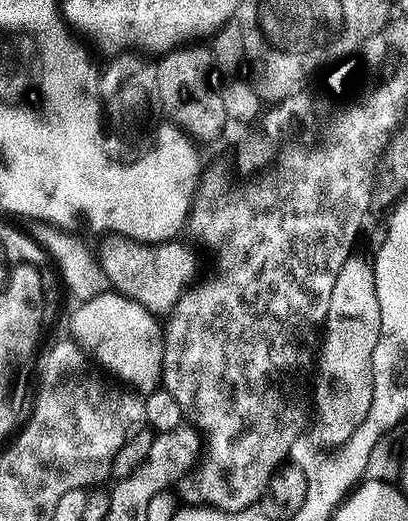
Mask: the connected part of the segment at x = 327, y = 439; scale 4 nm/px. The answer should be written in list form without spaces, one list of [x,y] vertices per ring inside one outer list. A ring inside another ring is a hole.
[[[353,254],[342,266],[342,270],[338,270],[338,278],[334,282],[334,294],[330,294],[330,310],[328,318],[324,321],[322,329],[322,343],[318,349],[318,371],[314,376],[314,426],[318,430],[318,438],[320,443],[329,446],[339,446],[347,442],[354,434],[354,430],[358,430],[358,426],[362,426],[362,422],[366,418],[366,414],[370,414],[370,406],[374,398],[374,370],[372,363],[374,362],[374,346],[378,346],[378,334],[382,326],[382,314],[378,306],[378,294],[376,293],[376,270],[371,263],[368,264],[359,254]]]

